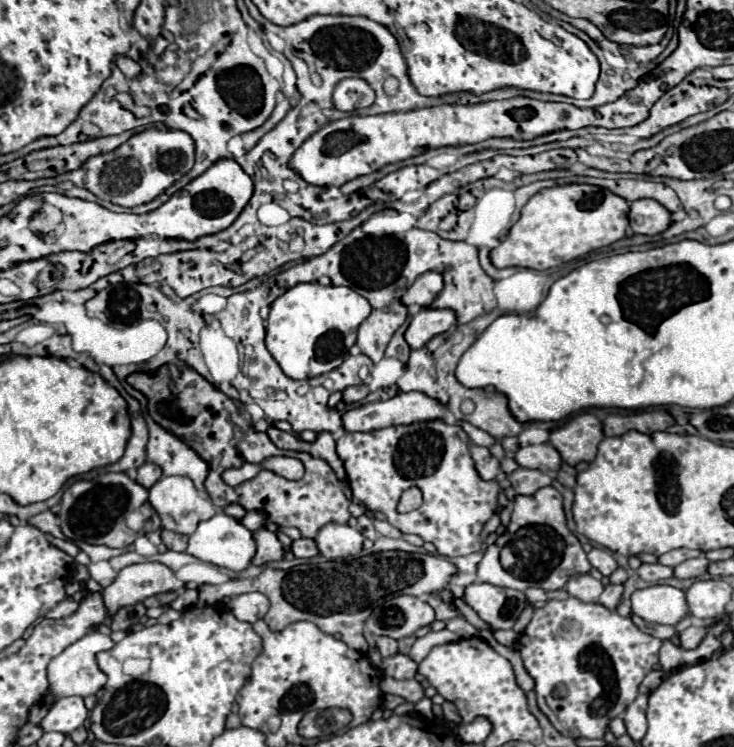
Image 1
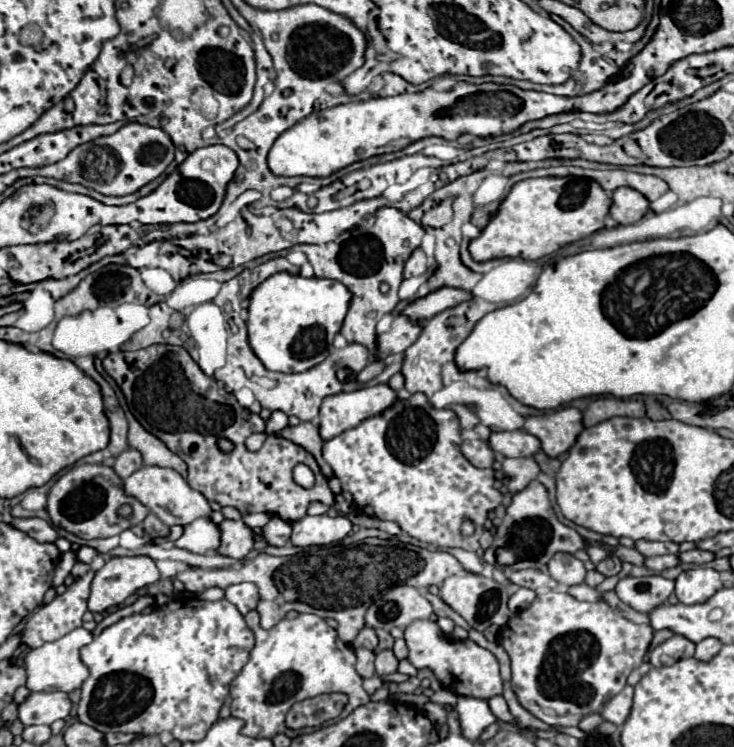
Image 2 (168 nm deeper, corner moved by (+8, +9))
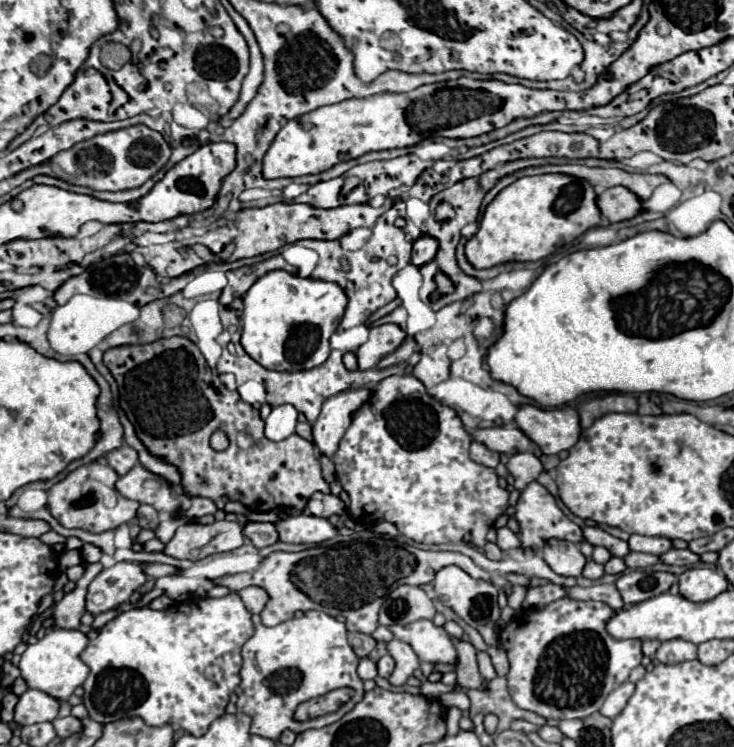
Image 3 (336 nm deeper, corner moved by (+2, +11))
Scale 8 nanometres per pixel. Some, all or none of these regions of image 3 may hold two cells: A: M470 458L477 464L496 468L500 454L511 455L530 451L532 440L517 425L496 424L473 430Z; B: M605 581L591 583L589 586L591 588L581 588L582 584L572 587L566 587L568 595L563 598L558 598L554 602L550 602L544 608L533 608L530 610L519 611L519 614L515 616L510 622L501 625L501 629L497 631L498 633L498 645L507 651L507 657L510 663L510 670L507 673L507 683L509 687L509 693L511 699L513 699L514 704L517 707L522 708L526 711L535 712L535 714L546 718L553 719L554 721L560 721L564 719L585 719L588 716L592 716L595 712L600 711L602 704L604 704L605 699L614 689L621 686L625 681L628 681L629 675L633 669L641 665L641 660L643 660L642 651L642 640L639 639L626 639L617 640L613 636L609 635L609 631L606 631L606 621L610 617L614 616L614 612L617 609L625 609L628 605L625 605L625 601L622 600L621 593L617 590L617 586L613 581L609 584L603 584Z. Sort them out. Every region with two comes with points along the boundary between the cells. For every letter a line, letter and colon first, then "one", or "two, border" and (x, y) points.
A: two, border (473, 439), (487, 447), (500, 453)
B: two, border (567, 595), (576, 599), (604, 601), (615, 610)

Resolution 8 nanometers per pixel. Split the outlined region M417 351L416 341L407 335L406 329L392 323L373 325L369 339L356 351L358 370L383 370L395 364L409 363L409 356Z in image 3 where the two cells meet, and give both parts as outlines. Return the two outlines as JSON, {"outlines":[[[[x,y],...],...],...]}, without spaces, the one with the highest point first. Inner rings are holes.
{"outlines":[[[[385,323],[370,327],[369,339],[356,351],[358,370],[372,370],[379,361],[395,352],[405,342],[407,331],[397,324]]],[[[408,336],[406,337],[405,342],[403,342],[403,344],[401,344],[395,352],[391,352],[391,354],[388,354],[388,356],[385,356],[385,358],[380,360],[376,368],[383,370],[384,368],[388,368],[388,366],[394,366],[395,364],[398,365],[400,363],[409,363],[411,362],[409,356],[411,356],[413,352],[414,355],[417,354],[417,351],[418,347],[414,337]]]]}

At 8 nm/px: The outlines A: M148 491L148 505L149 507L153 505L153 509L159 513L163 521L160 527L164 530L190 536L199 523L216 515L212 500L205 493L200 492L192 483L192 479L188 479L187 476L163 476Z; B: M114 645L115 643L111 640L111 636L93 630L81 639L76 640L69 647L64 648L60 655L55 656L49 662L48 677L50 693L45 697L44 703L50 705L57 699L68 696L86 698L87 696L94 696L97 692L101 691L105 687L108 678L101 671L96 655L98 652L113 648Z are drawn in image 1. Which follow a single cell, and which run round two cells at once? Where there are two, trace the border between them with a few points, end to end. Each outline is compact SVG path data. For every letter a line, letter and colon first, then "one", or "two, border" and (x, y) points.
A: one
B: one

